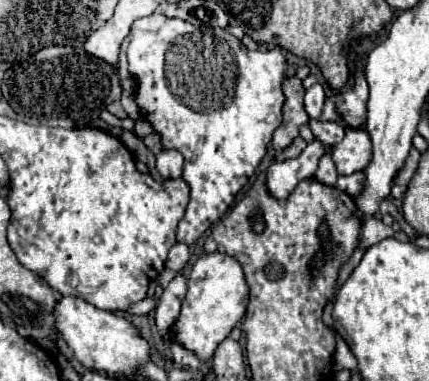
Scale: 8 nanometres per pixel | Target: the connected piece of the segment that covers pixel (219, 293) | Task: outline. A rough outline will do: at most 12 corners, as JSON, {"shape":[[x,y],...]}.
{"shape":[[204,253],[192,267],[176,343],[212,359],[244,317],[240,263]]}

